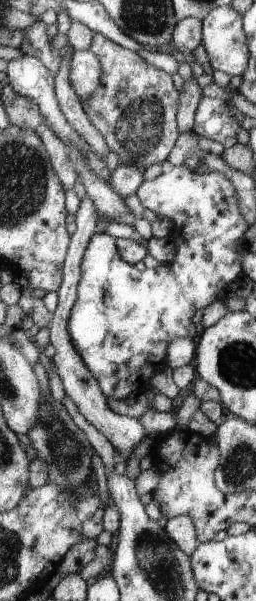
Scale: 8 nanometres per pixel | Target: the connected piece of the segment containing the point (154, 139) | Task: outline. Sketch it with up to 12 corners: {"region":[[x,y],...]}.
{"region":[[94,34],[81,101],[121,164],[144,169],[181,134],[172,77]]}

